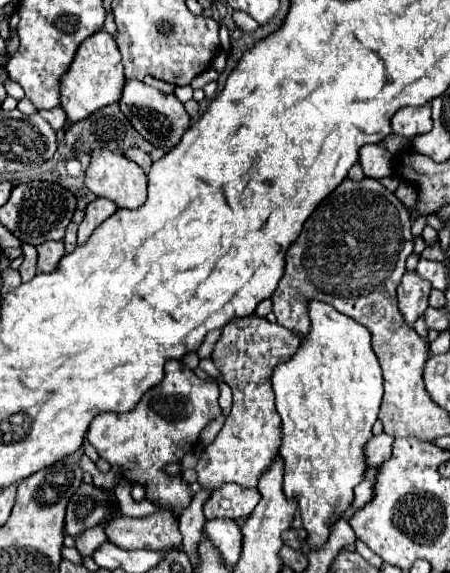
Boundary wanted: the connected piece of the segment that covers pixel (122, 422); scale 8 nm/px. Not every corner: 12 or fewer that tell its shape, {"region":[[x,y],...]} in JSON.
{"region":[[181,359],[133,411],[97,415],[87,439],[179,511],[189,485],[163,473],[223,411]]}

